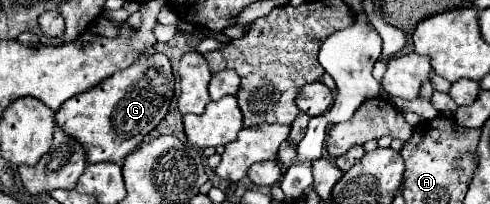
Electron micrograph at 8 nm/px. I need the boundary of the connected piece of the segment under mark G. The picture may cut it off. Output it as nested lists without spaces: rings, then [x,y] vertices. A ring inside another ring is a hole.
[[[163,53],[139,55],[127,69],[97,83],[93,91],[67,99],[55,113],[55,119],[67,135],[83,143],[89,163],[123,161],[165,117],[173,99],[173,85],[171,63]]]

